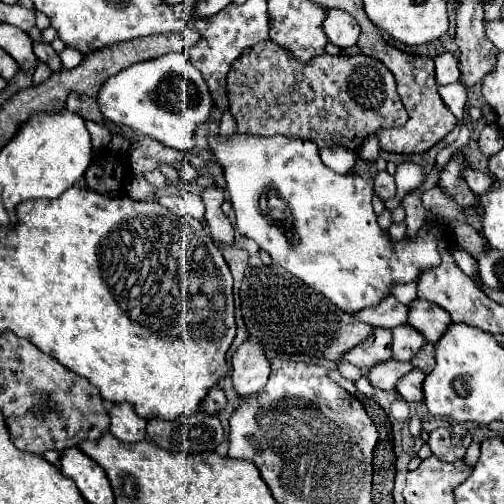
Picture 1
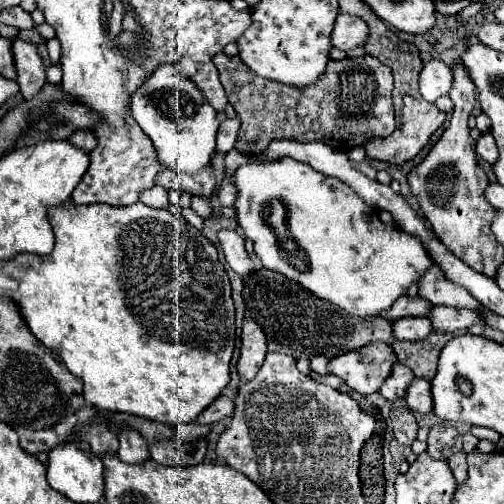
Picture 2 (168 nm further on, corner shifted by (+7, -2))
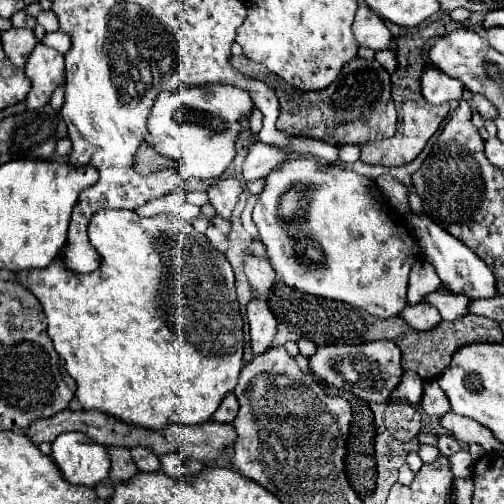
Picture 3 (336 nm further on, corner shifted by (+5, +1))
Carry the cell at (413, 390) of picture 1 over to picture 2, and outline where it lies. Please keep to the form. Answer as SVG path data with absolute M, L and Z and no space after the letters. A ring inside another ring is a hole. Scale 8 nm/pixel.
M415 379L409 385L409 393L405 397L407 405L417 413L431 413L433 411L433 397L431 397L431 383L427 379Z

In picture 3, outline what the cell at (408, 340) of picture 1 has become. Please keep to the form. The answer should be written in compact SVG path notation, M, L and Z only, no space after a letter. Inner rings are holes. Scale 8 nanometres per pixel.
M419 302L415 306L407 304L399 314L411 328L415 330L431 330L441 322L441 314L427 302Z

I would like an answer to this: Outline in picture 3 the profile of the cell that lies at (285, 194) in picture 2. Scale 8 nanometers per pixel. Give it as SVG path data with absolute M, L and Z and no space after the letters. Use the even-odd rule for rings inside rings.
M299 156L299 158L287 160L285 164L281 164L281 168L273 170L265 178L263 192L259 194L259 200L257 200L255 208L253 208L253 222L255 222L257 230L259 230L261 242L267 248L267 258L269 258L273 270L277 272L277 276L287 286L291 286L291 288L295 288L299 292L305 292L305 294L313 294L313 296L321 296L321 298L333 298L333 300L339 300L339 302L347 302L347 304L351 304L355 308L361 308L361 310L369 312L371 316L379 316L379 318L397 316L403 310L403 306L407 304L407 276L409 276L411 266L419 258L419 246L411 238L411 234L407 232L407 228L401 224L401 218L395 216L395 212L391 210L391 206L375 190L375 182L371 178L359 176L353 170L347 170L347 168L341 168L341 166L335 166L335 164L333 166L331 164L329 166L325 166L325 164L321 166L317 160L307 158L307 156Z

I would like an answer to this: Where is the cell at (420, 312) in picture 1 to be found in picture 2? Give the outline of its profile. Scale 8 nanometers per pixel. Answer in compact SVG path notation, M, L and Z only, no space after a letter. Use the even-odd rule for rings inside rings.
M433 307L429 313L429 319L433 323L433 331L441 333L459 333L467 331L467 327L483 321L481 311L473 309L455 309L455 307Z

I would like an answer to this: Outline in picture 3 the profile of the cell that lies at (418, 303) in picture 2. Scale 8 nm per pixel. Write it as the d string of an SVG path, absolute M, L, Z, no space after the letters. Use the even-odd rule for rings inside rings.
M445 286L427 294L423 300L431 302L431 306L439 310L443 320L457 320L467 314L469 298L463 298L463 294L451 294L451 290L447 290Z

